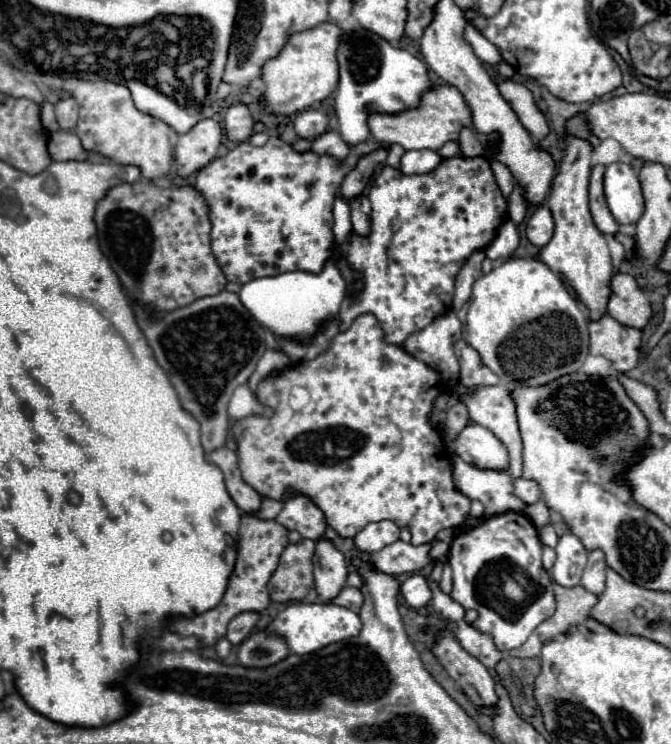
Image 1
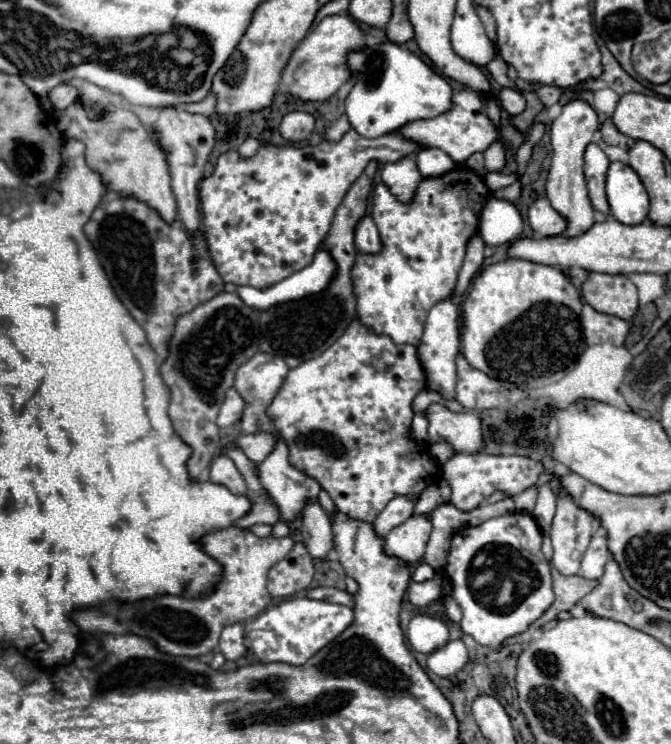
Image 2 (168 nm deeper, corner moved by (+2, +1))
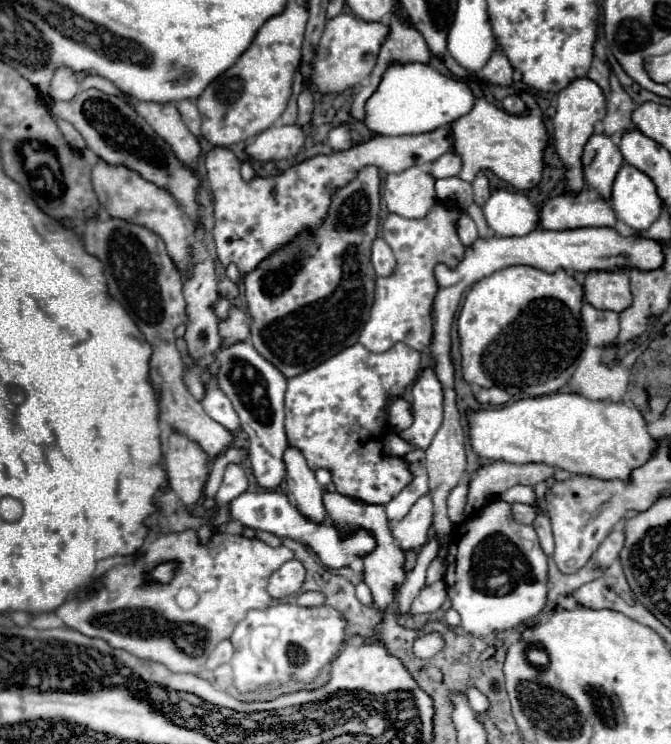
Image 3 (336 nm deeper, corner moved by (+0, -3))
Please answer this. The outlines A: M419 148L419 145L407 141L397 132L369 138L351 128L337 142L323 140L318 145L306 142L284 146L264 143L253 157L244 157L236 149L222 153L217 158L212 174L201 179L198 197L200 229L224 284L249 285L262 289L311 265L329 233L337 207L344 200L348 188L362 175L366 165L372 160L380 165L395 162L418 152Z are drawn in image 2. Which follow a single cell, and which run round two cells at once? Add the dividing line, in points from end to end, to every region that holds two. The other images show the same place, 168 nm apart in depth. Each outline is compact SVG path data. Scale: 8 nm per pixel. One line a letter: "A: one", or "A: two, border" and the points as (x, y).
A: one

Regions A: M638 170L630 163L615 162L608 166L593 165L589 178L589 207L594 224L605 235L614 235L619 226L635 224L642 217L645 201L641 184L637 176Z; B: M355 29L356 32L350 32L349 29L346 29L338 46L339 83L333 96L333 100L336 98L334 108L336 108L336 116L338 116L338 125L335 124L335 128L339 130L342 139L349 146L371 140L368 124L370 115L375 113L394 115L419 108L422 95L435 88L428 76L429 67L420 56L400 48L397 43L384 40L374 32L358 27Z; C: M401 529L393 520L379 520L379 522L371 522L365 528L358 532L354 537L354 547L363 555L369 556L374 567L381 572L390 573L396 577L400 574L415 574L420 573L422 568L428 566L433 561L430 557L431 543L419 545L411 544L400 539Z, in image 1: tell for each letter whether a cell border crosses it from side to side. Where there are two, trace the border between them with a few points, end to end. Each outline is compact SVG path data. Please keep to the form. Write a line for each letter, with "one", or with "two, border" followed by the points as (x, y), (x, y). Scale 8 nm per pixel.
A: two, border (605, 167), (602, 180), (604, 199), (611, 215), (619, 225)
B: one
C: two, border (399, 539), (384, 545), (368, 555)

